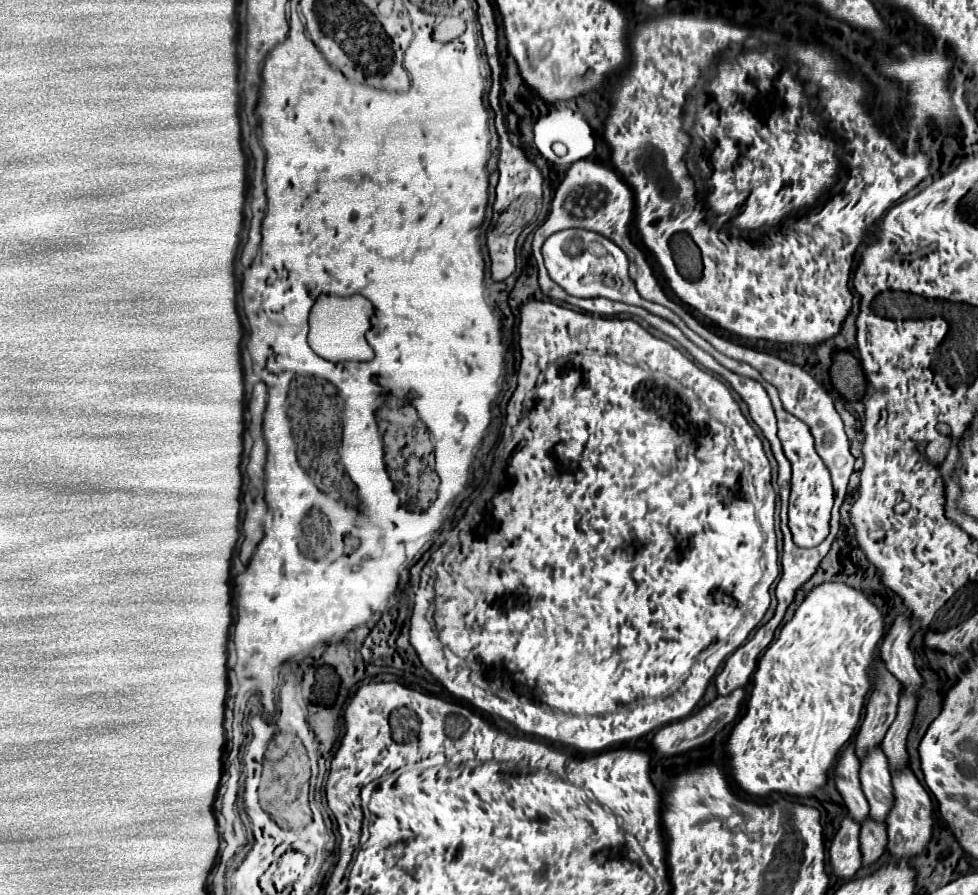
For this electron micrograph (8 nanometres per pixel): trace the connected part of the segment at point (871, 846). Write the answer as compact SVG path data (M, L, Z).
M866 818L860 824L860 850L862 850L862 864L868 866L872 862L876 862L884 848L886 848L888 836L886 836L886 824L876 822L874 818Z

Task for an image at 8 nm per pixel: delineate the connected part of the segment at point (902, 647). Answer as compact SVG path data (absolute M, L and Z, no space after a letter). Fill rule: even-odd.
M898 614L882 638L882 644L878 646L878 656L886 662L886 668L906 686L908 692L918 692L922 678L914 666L914 654L908 648L910 638L910 620Z

